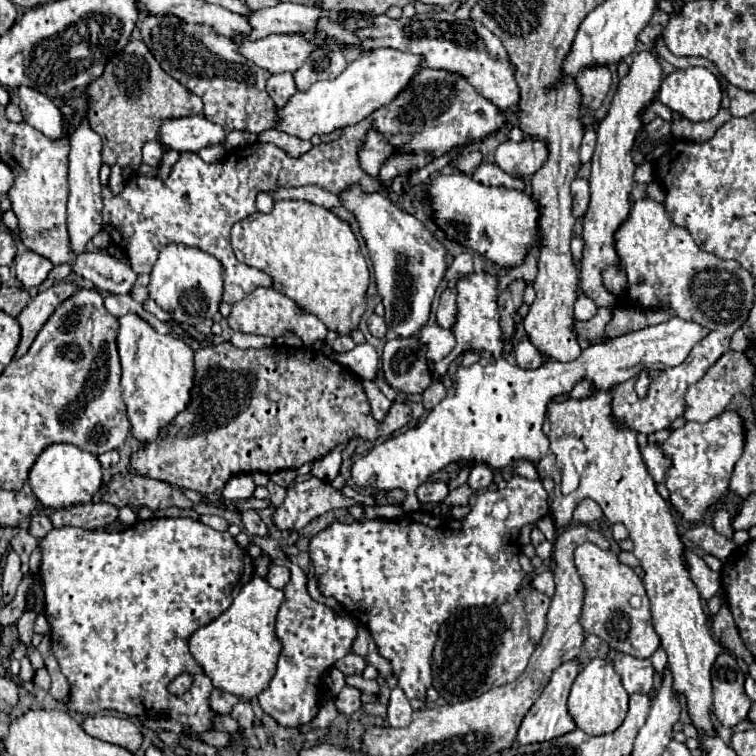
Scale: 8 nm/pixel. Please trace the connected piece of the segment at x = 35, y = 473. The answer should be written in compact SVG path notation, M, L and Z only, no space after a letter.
M56 443L46 447L40 457L36 459L32 471L30 471L30 485L34 495L44 507L50 509L62 509L78 503L88 503L102 485L102 467L100 461L86 451L80 451L76 445L68 443Z

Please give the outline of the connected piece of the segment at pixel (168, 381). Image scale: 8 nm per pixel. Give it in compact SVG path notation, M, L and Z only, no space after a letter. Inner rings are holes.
M124 315L118 319L120 321L120 333L118 333L118 351L122 359L122 399L126 403L128 419L130 419L130 433L136 437L140 443L154 443L160 435L160 429L170 425L172 419L184 411L190 403L190 391L194 387L194 351L190 345L182 341L182 337L168 333L160 335L144 323L138 315Z

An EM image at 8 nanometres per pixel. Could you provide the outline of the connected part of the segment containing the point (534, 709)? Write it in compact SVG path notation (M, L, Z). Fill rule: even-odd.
M572 659L572 661L566 661L562 663L558 669L554 669L552 677L550 677L550 683L544 687L542 695L536 699L536 703L530 707L530 711L526 713L520 729L518 729L518 735L516 735L516 741L520 745L528 745L528 743L542 743L542 741L550 741L554 737L560 737L564 733L570 733L576 729L576 723L574 719L570 717L568 713L568 707L566 707L566 701L568 701L568 691L576 679L580 671L580 663L578 659Z

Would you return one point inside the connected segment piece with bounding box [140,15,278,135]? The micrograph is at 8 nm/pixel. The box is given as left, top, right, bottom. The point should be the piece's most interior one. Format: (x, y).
(233, 89)

